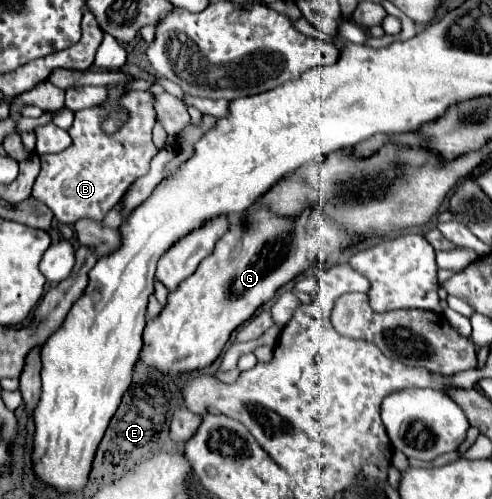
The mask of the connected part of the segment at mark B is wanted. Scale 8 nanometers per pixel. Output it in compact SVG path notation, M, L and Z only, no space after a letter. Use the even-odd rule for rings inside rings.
M137 90L125 94L121 102L129 108L129 120L119 132L109 136L101 130L101 120L105 118L103 106L79 110L69 128L73 144L63 152L41 156L41 172L33 184L33 198L47 204L61 224L73 226L79 218L103 220L125 190L149 172L149 164L157 154L151 140L151 130L155 126L155 94Z

